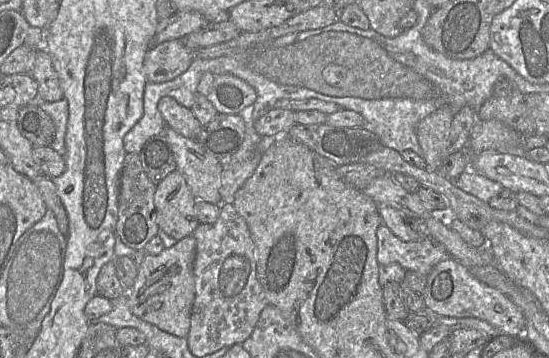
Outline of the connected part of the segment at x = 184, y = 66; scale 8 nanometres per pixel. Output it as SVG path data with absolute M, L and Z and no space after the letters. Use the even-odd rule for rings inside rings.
M182 39L151 46L144 57L144 71L149 82L163 83L185 72L195 59L194 52Z

